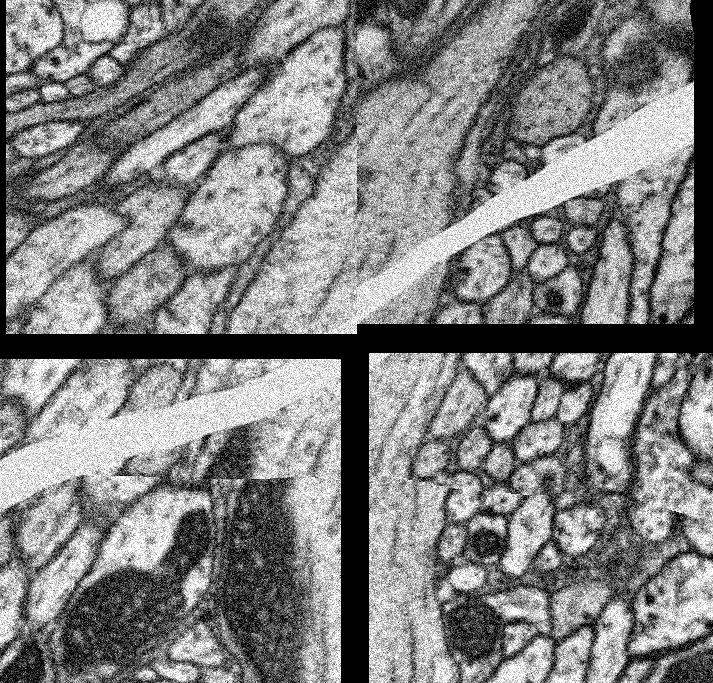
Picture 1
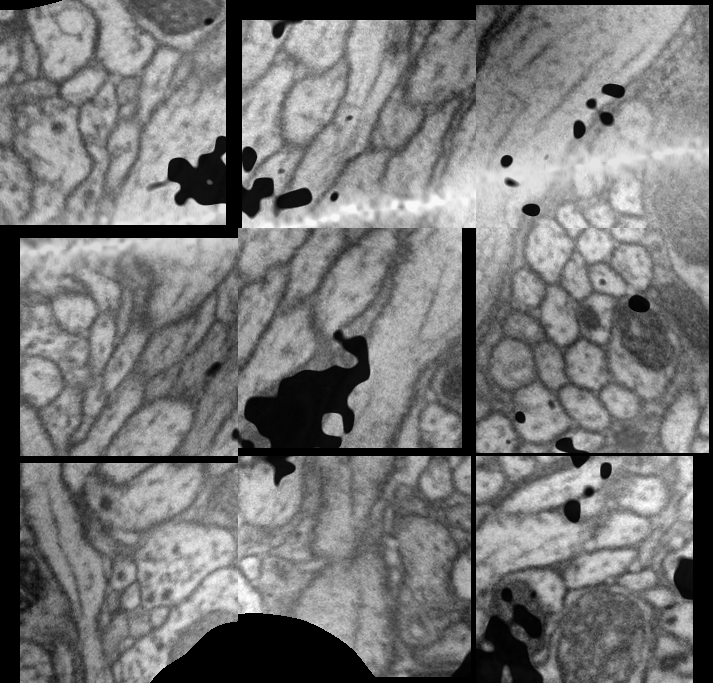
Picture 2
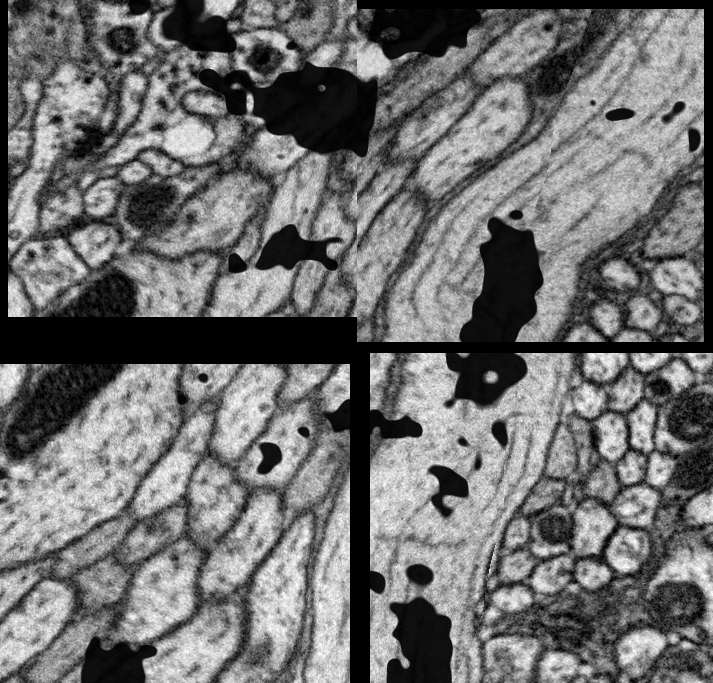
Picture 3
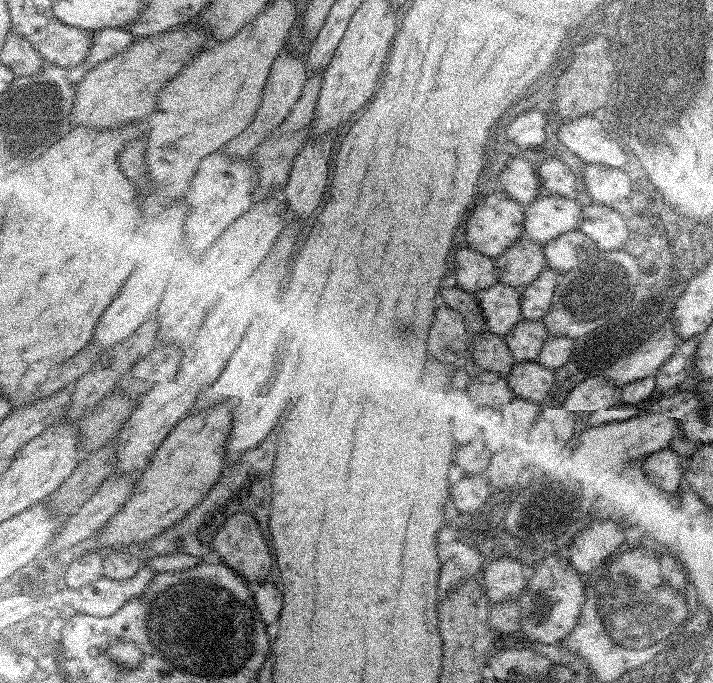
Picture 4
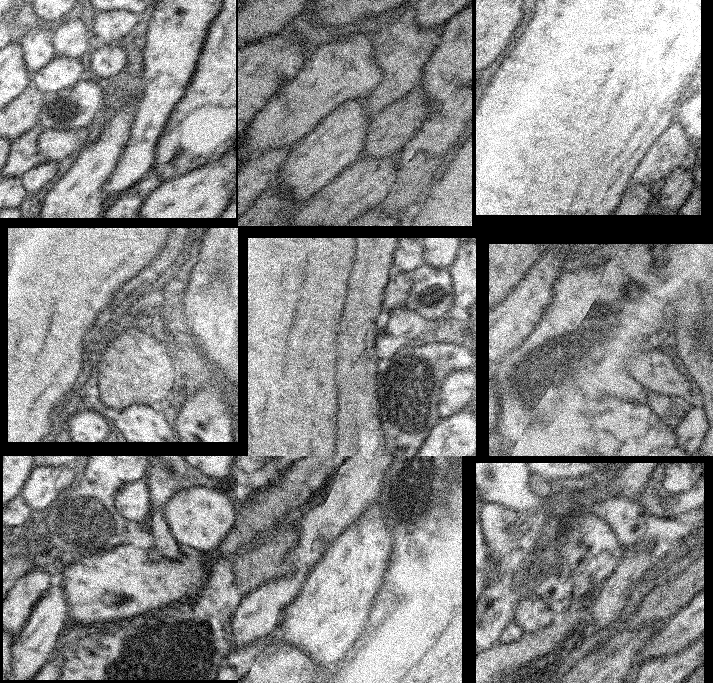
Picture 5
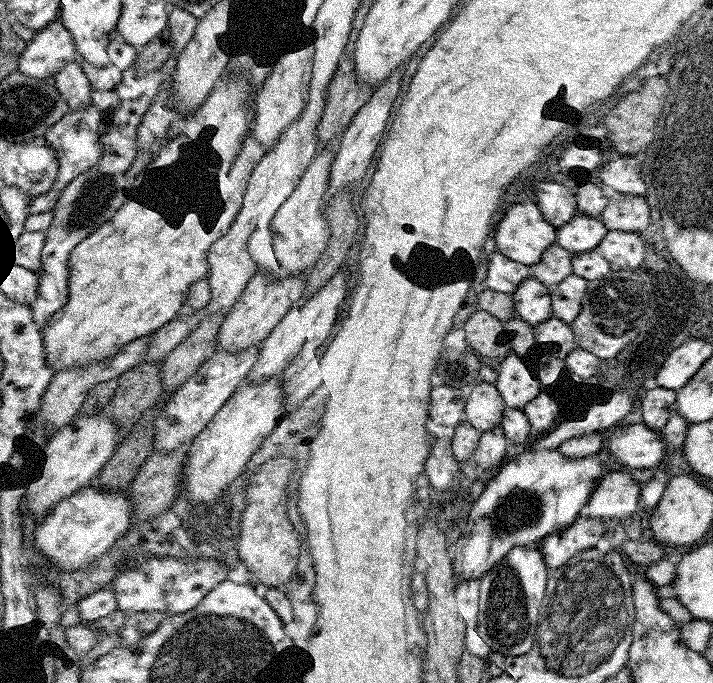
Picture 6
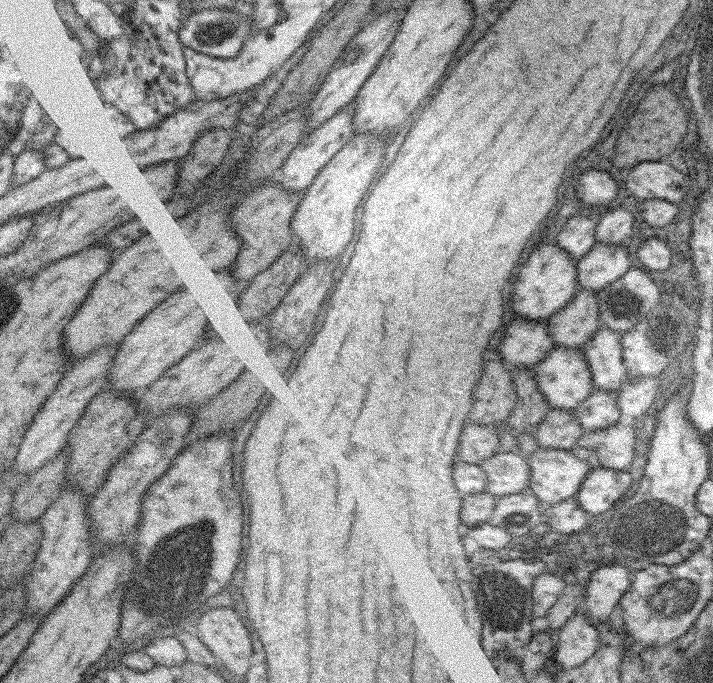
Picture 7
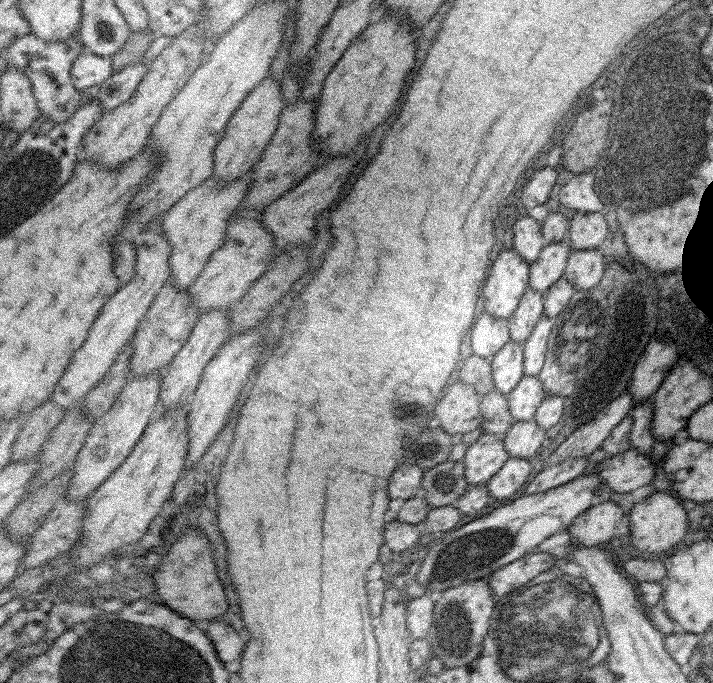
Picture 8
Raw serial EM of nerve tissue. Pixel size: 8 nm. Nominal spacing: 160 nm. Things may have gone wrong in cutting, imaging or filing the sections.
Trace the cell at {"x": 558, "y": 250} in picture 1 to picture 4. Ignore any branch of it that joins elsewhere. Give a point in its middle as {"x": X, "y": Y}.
{"x": 546, "y": 219}

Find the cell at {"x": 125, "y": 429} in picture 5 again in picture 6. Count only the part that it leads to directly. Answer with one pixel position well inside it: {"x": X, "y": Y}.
{"x": 621, "y": 177}

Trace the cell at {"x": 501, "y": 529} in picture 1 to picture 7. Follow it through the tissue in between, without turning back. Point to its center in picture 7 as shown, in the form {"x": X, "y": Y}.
{"x": 516, "y": 516}

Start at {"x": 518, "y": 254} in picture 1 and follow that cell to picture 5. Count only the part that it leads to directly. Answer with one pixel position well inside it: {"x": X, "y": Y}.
{"x": 37, "y": 44}

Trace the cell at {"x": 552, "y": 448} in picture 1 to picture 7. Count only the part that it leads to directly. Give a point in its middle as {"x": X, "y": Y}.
{"x": 602, "y": 412}

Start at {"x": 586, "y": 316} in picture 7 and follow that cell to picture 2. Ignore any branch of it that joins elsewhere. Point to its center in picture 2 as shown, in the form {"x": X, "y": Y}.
{"x": 576, "y": 281}

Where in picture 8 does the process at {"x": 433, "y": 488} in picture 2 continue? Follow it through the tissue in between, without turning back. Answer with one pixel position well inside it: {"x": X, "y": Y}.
{"x": 401, "y": 537}

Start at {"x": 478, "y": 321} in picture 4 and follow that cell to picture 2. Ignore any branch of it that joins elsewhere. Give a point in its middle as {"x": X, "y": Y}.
{"x": 528, "y": 328}

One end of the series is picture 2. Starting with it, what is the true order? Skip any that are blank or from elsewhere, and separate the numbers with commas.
2, 6, 8, 4, 3, 7, 5, 1

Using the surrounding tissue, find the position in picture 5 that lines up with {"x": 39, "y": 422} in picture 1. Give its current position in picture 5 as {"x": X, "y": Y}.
{"x": 517, "y": 259}

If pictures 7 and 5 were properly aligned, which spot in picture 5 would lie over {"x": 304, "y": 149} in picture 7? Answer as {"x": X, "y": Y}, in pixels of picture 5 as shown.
{"x": 252, "y": 634}

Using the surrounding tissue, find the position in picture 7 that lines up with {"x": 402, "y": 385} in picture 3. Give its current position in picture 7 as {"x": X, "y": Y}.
{"x": 343, "y": 287}

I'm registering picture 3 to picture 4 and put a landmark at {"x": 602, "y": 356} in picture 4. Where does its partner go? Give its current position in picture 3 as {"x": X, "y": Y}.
{"x": 703, "y": 476}

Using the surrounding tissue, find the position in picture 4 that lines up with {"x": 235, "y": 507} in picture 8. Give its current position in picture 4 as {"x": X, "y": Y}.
{"x": 298, "y": 462}

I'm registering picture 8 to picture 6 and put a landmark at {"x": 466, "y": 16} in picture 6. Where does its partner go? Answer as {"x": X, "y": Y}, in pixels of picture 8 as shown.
{"x": 454, "y": 33}

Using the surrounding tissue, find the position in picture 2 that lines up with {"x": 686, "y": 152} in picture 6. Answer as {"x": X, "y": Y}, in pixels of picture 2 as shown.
{"x": 681, "y": 176}

